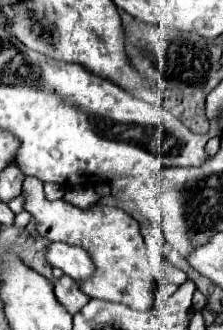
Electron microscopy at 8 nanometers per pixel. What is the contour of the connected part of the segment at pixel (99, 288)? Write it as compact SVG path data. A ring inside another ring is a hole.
M26 177L22 191L26 193L26 211L30 211L36 219L36 231L50 239L62 241L68 245L78 245L86 249L92 261L98 267L98 273L92 279L80 281L82 291L88 297L106 299L124 303L132 309L148 311L152 307L154 297L154 275L152 265L148 261L148 251L144 239L138 231L138 221L132 219L126 211L116 207L102 207L100 203L94 205L90 211L82 211L64 199L48 201L42 191L42 181L36 177Z

